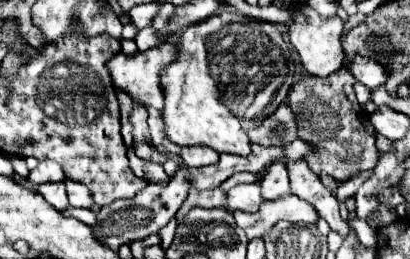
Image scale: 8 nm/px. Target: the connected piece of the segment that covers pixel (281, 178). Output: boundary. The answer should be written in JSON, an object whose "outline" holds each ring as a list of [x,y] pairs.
{"outline":[[[274,162],[270,164],[260,178],[260,186],[262,186],[262,198],[264,200],[276,200],[282,194],[290,192],[290,182],[288,182],[288,170],[286,164],[282,162]]]}

